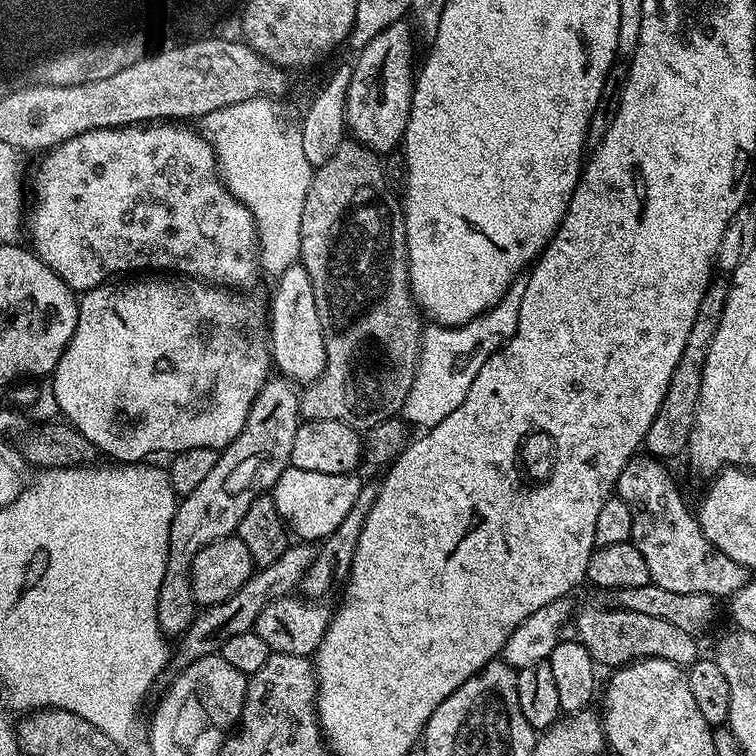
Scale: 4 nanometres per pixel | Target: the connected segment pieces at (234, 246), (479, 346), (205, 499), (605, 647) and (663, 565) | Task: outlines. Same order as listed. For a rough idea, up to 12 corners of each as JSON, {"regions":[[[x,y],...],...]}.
{"regions":[[[184,122],[43,153],[31,251],[77,294],[135,268],[229,290],[256,219]],[[522,284],[454,328],[421,331],[400,411],[430,429],[517,332]],[[265,380],[242,434],[177,503],[156,607],[196,621],[192,563],[292,463],[297,389]],[[592,604],[580,643],[615,670],[662,658],[691,666],[697,637],[662,618]],[[651,454],[626,462],[615,495],[650,581],[731,598],[750,579],[702,534]]]}

